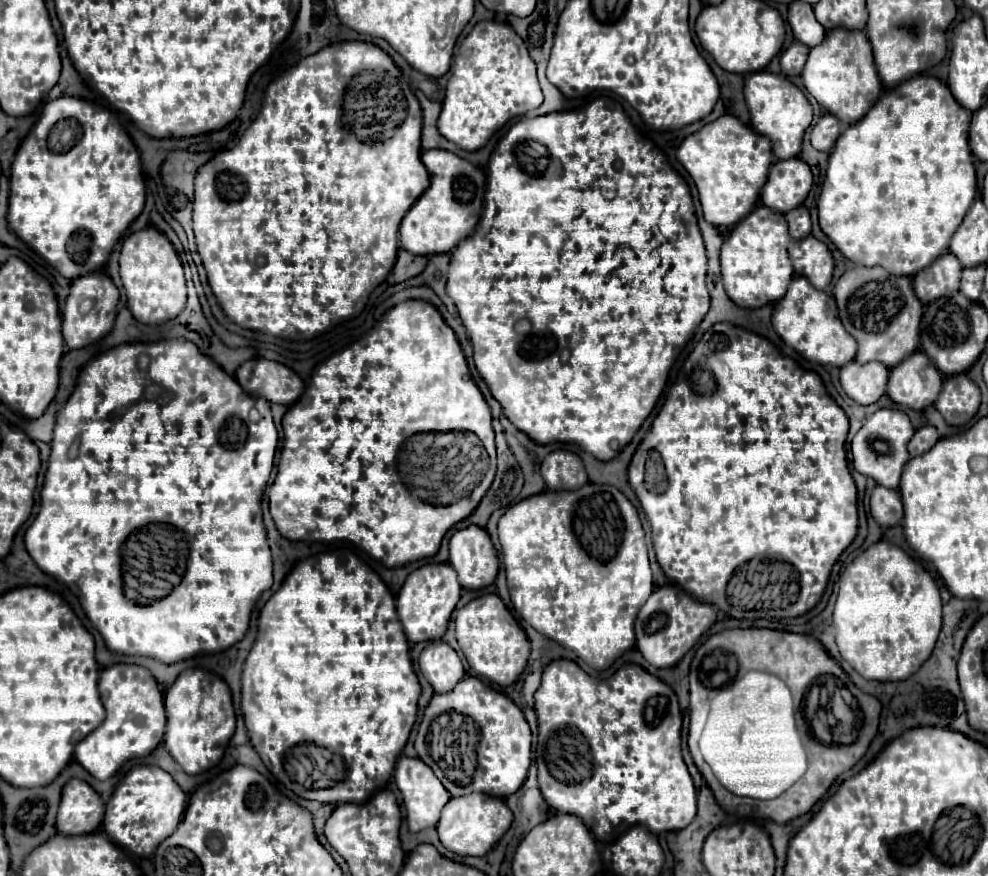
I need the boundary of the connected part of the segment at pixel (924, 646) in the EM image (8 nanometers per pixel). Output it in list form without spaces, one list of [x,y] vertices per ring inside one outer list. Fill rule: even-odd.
[[[885,540],[869,546],[841,574],[839,594],[833,610],[837,648],[853,670],[867,680],[905,680],[931,656],[941,630],[941,596],[931,574],[909,558],[899,546]]]

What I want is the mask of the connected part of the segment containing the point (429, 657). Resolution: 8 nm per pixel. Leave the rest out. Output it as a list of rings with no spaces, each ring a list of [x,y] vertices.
[[[429,642],[419,658],[419,668],[425,680],[437,694],[449,692],[463,678],[463,662],[447,642]]]

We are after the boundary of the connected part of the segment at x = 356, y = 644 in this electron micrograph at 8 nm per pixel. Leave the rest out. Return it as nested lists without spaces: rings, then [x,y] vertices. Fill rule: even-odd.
[[[329,553],[320,555],[319,558],[309,557],[299,561],[291,574],[285,578],[285,582],[281,584],[281,588],[269,598],[269,602],[263,606],[261,614],[259,614],[259,632],[257,632],[257,640],[245,660],[243,666],[243,700],[241,700],[241,710],[243,710],[243,718],[245,718],[245,726],[249,732],[249,740],[251,746],[257,750],[257,754],[261,756],[263,764],[267,766],[267,770],[279,780],[283,782],[289,790],[293,790],[297,796],[305,798],[305,800],[317,800],[321,804],[345,804],[345,802],[367,802],[377,790],[381,790],[381,786],[385,786],[393,774],[395,762],[401,756],[401,750],[409,738],[409,732],[415,724],[417,718],[417,700],[421,694],[421,686],[417,680],[417,674],[413,670],[413,664],[410,657],[410,647],[408,640],[403,634],[401,622],[397,618],[395,612],[395,598],[393,594],[387,590],[387,586],[383,584],[383,580],[367,566],[363,564],[355,554],[345,554],[345,556],[331,556]],[[323,746],[327,750],[333,750],[333,754],[323,756],[325,764],[329,764],[329,770],[321,768],[321,762],[313,760],[309,750]],[[295,748],[305,748],[299,750],[299,754],[295,754]]]

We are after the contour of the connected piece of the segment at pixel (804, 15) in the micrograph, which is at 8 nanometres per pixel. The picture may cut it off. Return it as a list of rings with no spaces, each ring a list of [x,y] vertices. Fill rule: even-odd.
[[[791,2],[787,20],[791,24],[795,38],[809,48],[817,46],[825,36],[825,28],[817,22],[813,8],[807,2]]]

